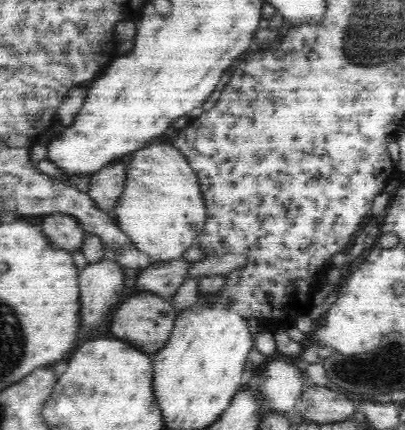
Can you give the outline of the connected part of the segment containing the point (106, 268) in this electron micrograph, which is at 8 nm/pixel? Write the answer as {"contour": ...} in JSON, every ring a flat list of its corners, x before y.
{"contour":[[102,258,86,265,79,273,80,320,82,330,98,328,104,316,120,300,124,290,123,268,117,262]]}

